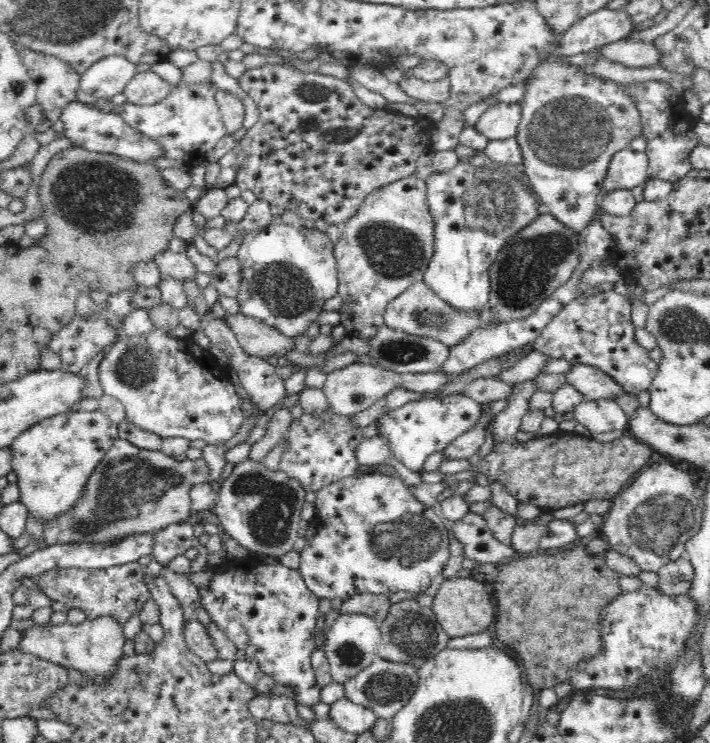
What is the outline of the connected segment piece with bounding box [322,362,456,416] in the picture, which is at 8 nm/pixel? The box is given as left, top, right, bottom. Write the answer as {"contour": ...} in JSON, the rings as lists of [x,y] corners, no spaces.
{"contour":[[[357,362],[330,372],[322,389],[333,414],[346,416],[346,414],[354,415],[357,412],[362,412],[362,410],[368,410],[374,402],[378,403],[380,398],[384,398],[396,387],[412,390],[412,392],[435,392],[444,388],[454,378],[456,378],[456,375],[448,375],[448,373],[442,373],[442,371],[400,374],[380,368],[378,365],[373,366]]]}

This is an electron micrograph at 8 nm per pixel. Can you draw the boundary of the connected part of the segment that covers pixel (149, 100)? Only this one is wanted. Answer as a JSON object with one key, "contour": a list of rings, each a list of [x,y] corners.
{"contour":[[[149,70],[136,74],[124,88],[123,94],[129,104],[149,106],[167,98],[172,90],[173,86],[168,85],[158,74]]]}

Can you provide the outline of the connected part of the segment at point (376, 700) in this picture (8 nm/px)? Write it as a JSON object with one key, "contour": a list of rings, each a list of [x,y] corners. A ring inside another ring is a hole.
{"contour":[[[377,658],[368,668],[344,683],[346,699],[372,709],[378,718],[391,718],[412,698],[416,692],[418,668],[413,664],[390,662]]]}

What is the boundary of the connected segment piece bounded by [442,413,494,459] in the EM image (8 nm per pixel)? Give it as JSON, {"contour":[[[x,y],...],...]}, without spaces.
{"contour":[[[483,413],[478,419],[478,422],[467,430],[464,434],[450,442],[450,446],[446,446],[446,450],[442,450],[447,458],[450,459],[470,459],[474,456],[486,438],[486,426],[488,426],[488,419],[492,422],[487,413]]]}

